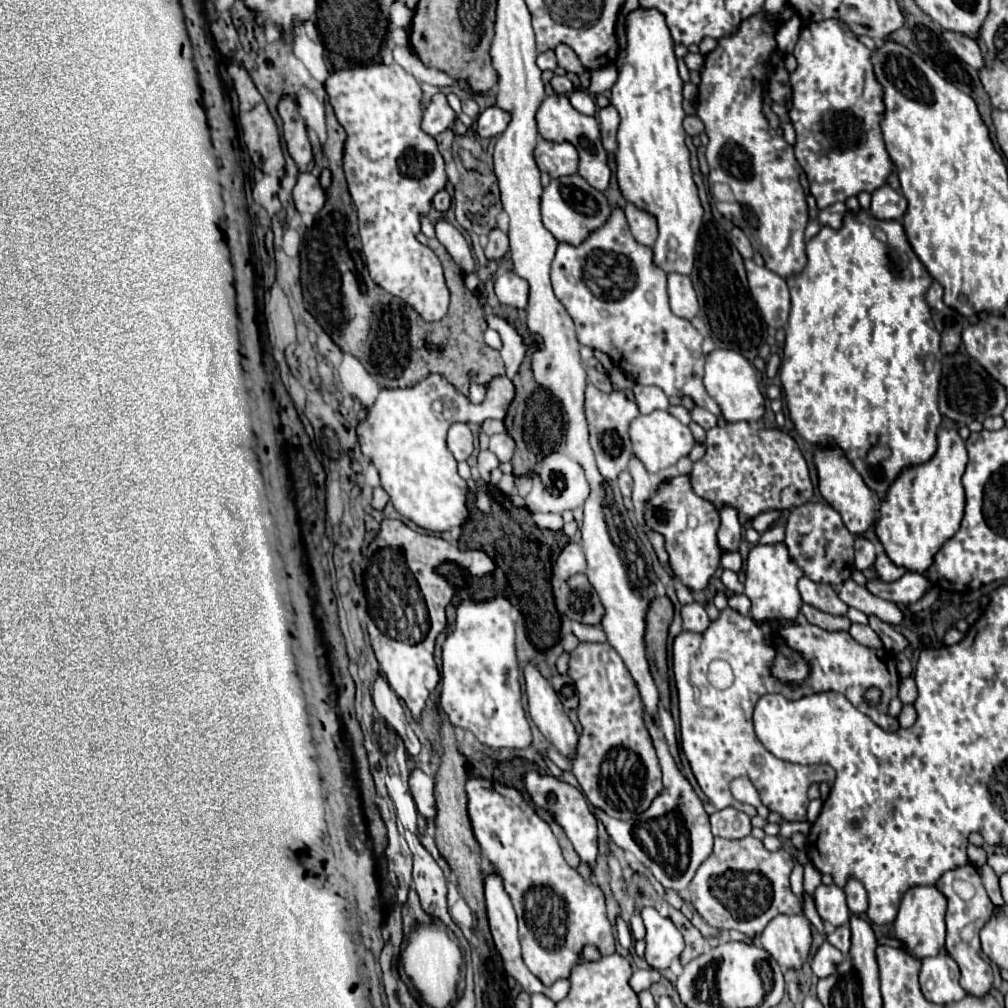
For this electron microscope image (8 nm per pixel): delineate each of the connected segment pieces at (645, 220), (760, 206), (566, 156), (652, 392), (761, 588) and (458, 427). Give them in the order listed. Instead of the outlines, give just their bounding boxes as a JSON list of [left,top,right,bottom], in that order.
[[625,202,657,246],[697,4,807,278],[535,140,579,178],[633,384,669,414],[745,544,803,624],[447,422,473,462]]

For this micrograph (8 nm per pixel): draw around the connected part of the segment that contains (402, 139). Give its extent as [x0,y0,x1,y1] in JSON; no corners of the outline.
[325,64,449,322]

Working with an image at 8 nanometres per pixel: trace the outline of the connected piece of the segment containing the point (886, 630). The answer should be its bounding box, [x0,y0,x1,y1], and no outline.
[869,616,909,652]

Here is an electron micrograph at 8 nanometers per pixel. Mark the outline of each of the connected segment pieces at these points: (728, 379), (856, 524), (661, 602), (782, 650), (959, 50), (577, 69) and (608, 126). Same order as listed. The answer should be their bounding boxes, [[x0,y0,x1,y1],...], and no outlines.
[[705,350,765,422],[813,446,879,536],[647,598,673,708],[769,636,809,686],[941,30,983,68],[555,44,587,74],[599,106,619,154]]

